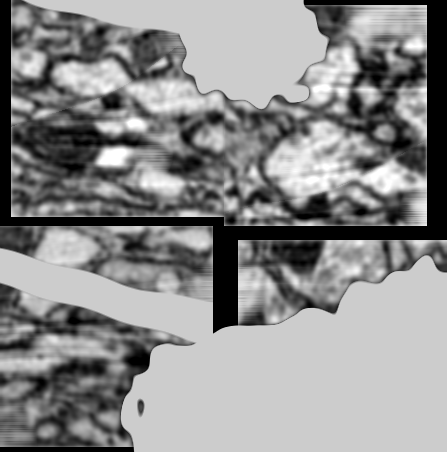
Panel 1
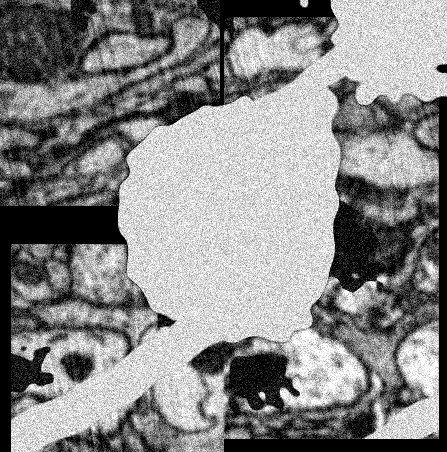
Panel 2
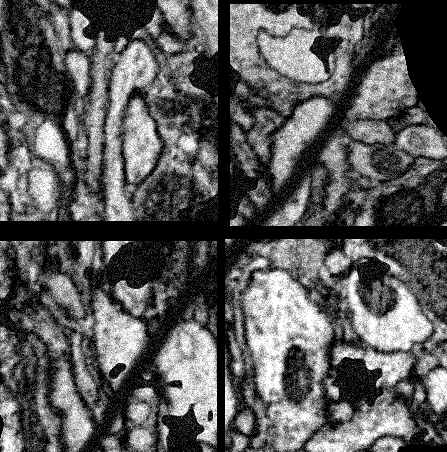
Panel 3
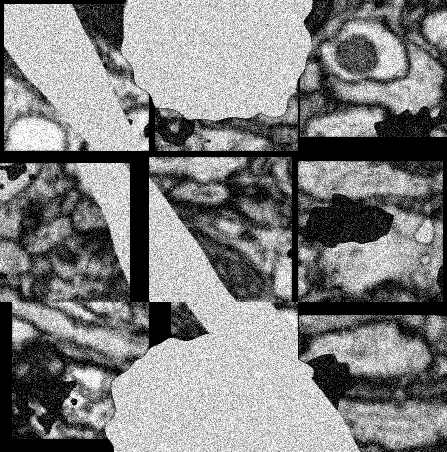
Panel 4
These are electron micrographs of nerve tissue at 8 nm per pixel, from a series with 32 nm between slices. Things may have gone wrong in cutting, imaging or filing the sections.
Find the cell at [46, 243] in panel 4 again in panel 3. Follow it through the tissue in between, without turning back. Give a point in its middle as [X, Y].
[234, 108]

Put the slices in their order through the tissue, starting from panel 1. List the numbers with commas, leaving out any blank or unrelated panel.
1, 2, 3, 4

